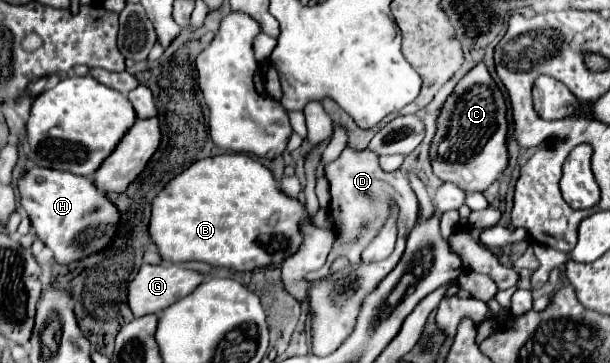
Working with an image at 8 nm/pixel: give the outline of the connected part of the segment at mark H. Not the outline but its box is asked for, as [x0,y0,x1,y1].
[18,168,120,264]

